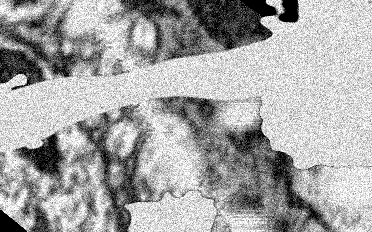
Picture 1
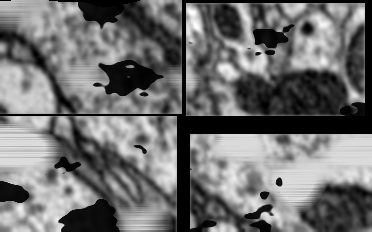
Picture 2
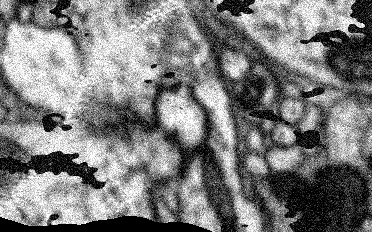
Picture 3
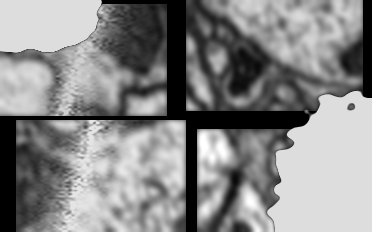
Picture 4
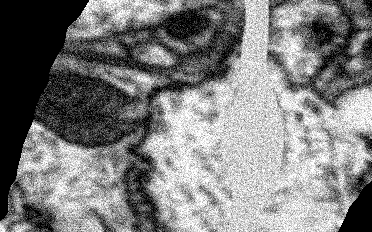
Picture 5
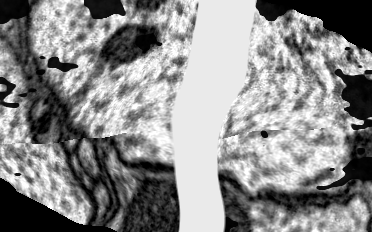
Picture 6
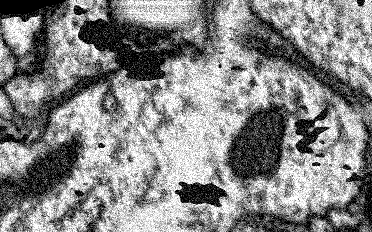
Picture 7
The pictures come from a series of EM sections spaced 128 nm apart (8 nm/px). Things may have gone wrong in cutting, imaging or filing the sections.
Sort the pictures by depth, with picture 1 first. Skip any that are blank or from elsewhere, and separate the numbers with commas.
1, 2, 3, 4, 5, 6, 7

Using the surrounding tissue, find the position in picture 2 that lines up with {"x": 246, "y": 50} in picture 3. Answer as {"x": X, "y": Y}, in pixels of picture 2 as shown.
{"x": 232, "y": 213}

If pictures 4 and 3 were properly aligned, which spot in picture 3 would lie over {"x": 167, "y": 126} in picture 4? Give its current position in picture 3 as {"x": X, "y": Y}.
{"x": 153, "y": 109}

